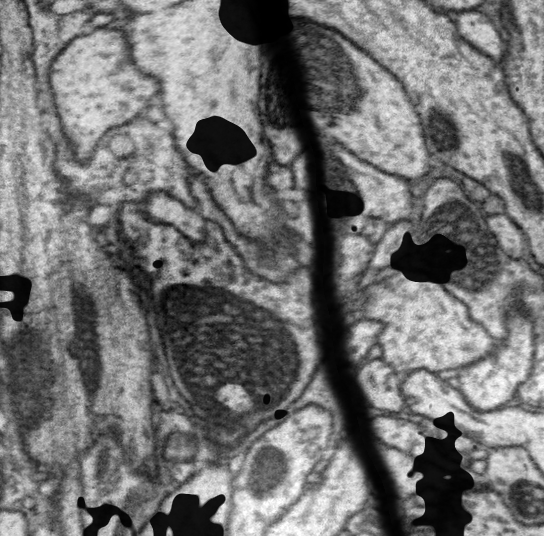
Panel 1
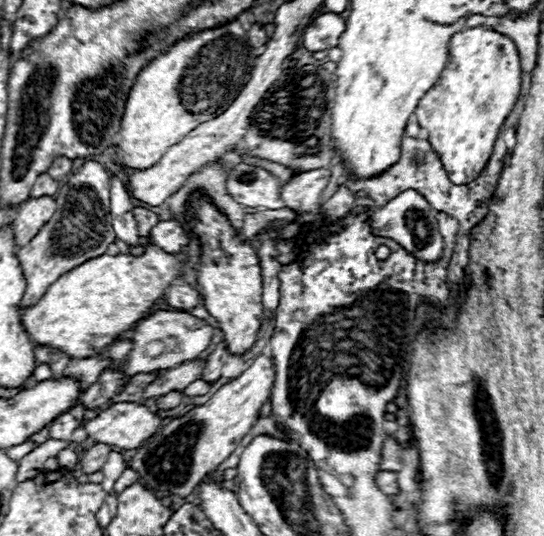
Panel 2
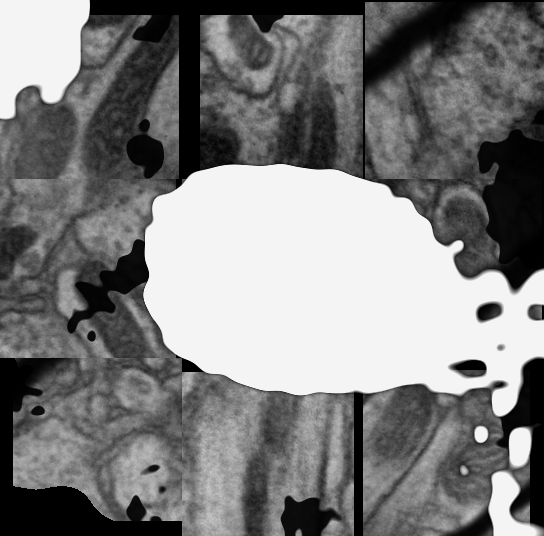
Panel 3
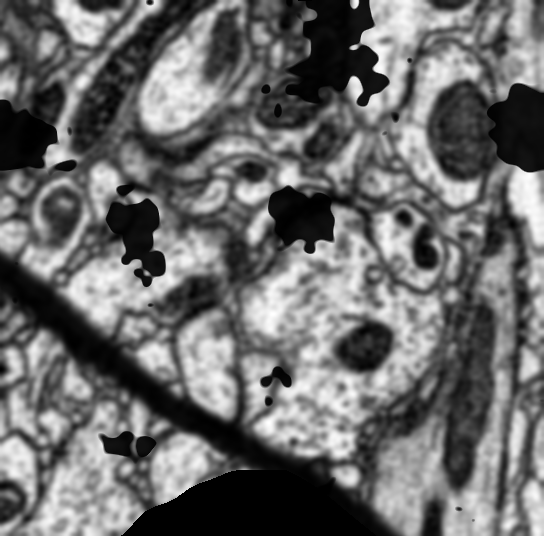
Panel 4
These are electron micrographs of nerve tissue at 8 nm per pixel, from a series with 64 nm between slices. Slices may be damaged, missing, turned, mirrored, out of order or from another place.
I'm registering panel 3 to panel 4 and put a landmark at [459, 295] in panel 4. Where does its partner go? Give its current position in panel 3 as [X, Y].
[298, 95]

